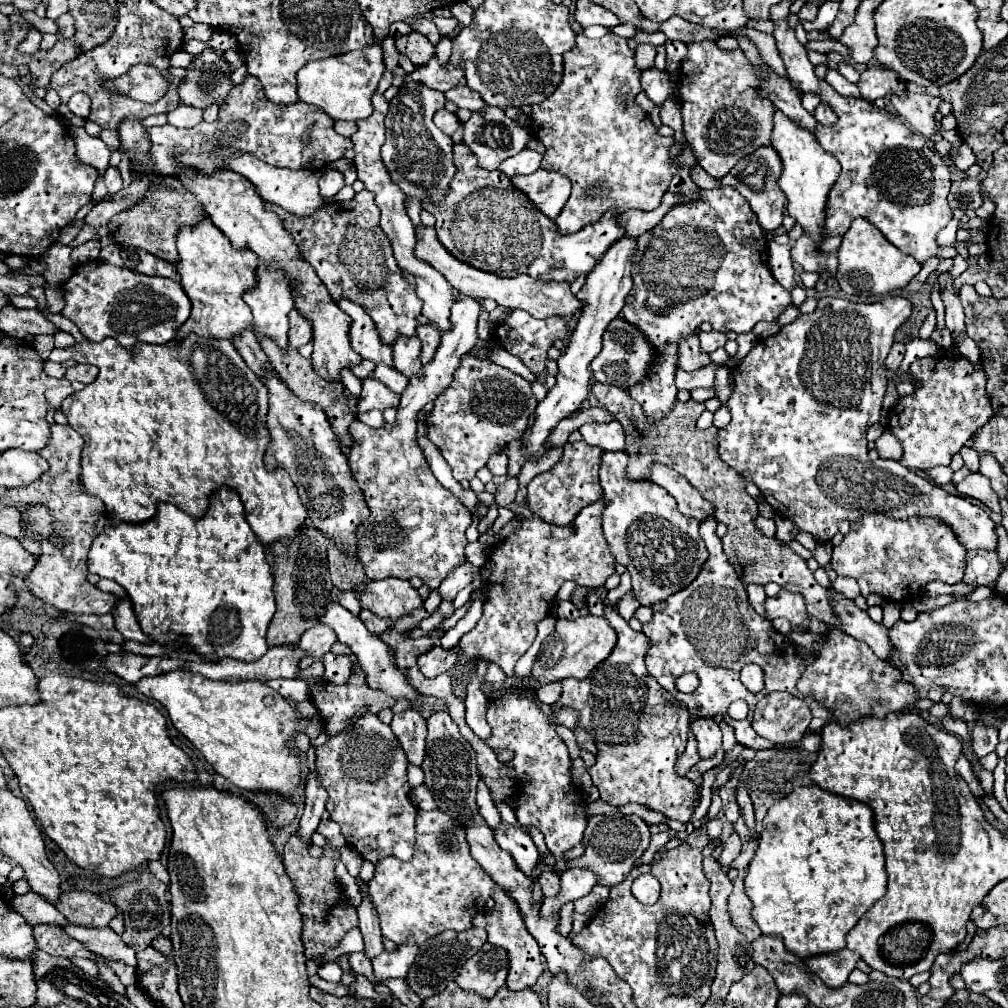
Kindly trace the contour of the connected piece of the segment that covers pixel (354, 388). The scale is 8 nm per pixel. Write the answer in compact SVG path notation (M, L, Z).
M344 368L341 371L341 380L345 387L350 391L351 394L353 394L354 397L360 397L362 390L362 381L360 379L357 379L357 377L352 373L350 369Z

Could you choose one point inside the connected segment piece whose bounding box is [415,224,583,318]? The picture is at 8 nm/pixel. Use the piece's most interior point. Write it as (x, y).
(542, 299)

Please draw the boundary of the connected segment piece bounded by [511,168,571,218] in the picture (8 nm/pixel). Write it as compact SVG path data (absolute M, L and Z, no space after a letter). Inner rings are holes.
M537 170L529 176L515 176L511 182L529 196L531 202L549 218L557 218L571 194L571 182L559 172Z

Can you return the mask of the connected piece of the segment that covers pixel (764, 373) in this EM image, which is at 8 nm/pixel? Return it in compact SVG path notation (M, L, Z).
M825 296L825 298L819 298L815 312L805 314L797 322L783 326L777 336L769 336L769 338L759 340L757 346L739 362L739 366L731 370L733 384L735 384L735 388L733 388L729 400L727 400L727 408L731 412L731 422L725 428L719 430L719 456L733 470L737 470L741 476L745 476L745 478L749 476L751 482L761 490L761 494L765 496L765 500L773 508L777 508L777 512L781 516L789 518L795 526L799 526L799 530L813 534L817 542L829 542L833 538L833 534L837 534L837 522L841 518L853 522L853 520L859 520L865 514L881 512L881 514L887 514L889 518L933 516L933 518L939 518L945 524L949 524L955 530L959 542L967 550L995 550L997 548L995 522L987 516L987 512L981 506L971 504L969 500L965 500L961 496L945 492L943 488L931 484L929 480L925 480L919 474L907 470L905 466L901 466L895 460L881 460L881 458L871 460L869 454L867 454L867 438L865 438L865 434L867 434L869 426L873 426L879 420L879 416L881 416L881 402L883 402L885 388L887 388L885 358L887 358L887 354L891 350L891 344L895 340L895 330L909 318L909 314L911 314L911 302L907 298L901 298L901 296L885 296L881 302L875 302L875 304L853 304L853 302L843 300L843 298L829 298L829 296Z

